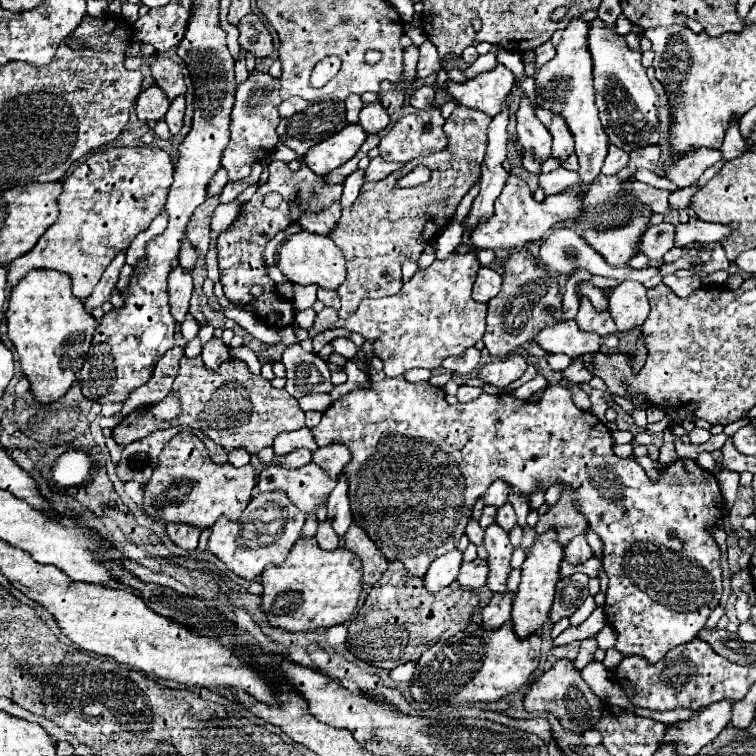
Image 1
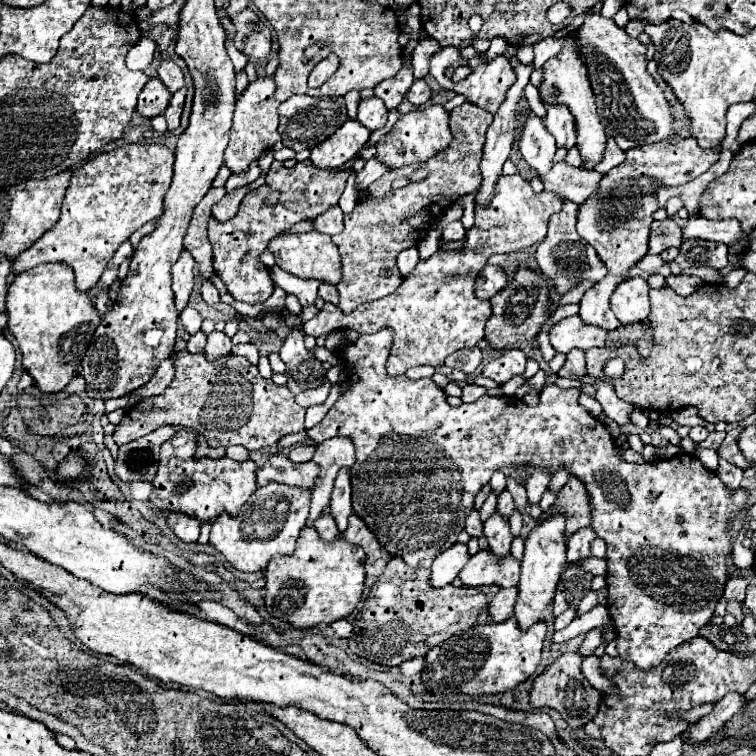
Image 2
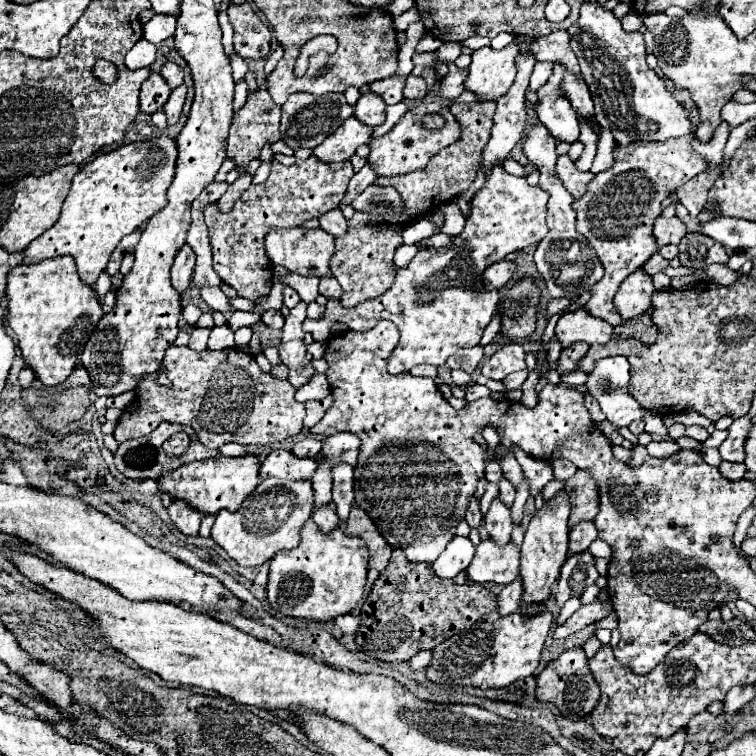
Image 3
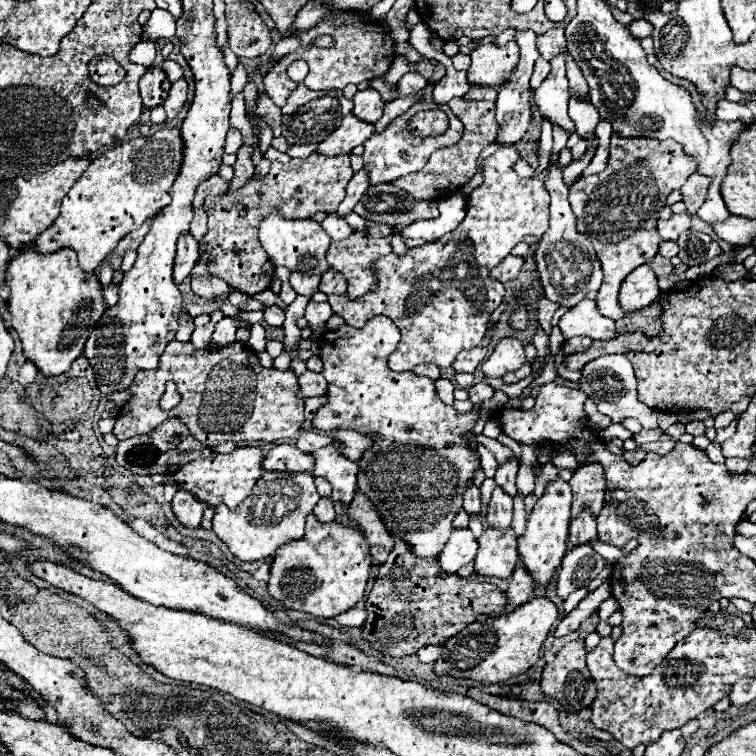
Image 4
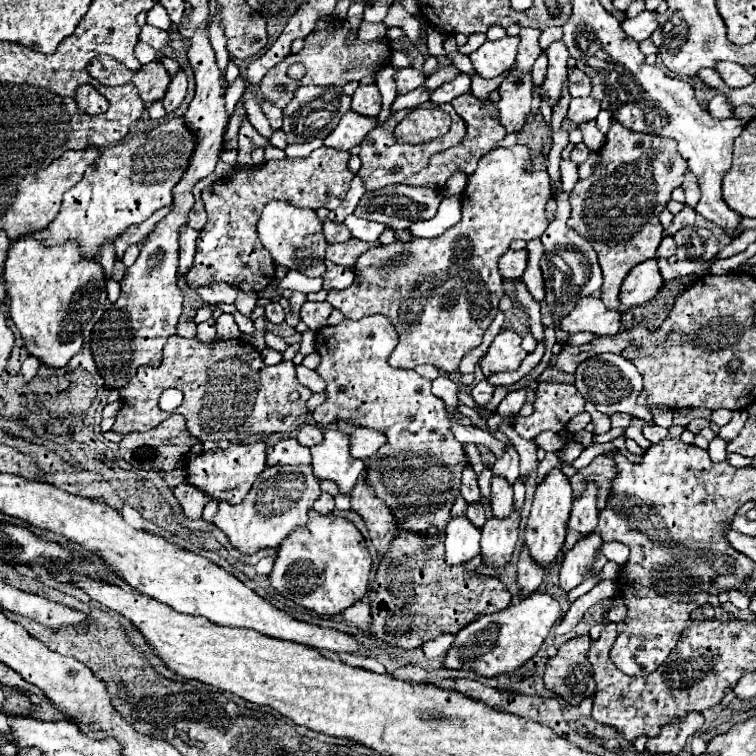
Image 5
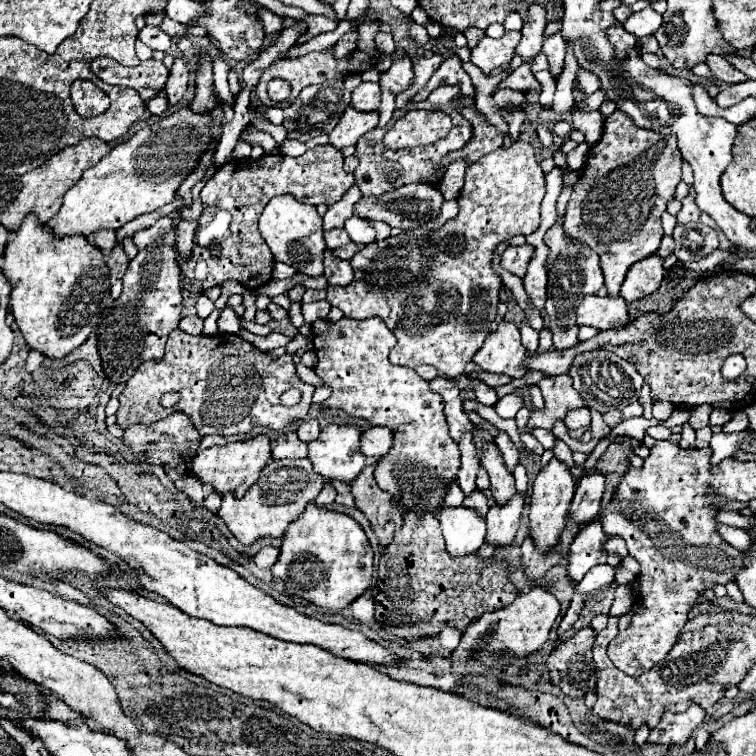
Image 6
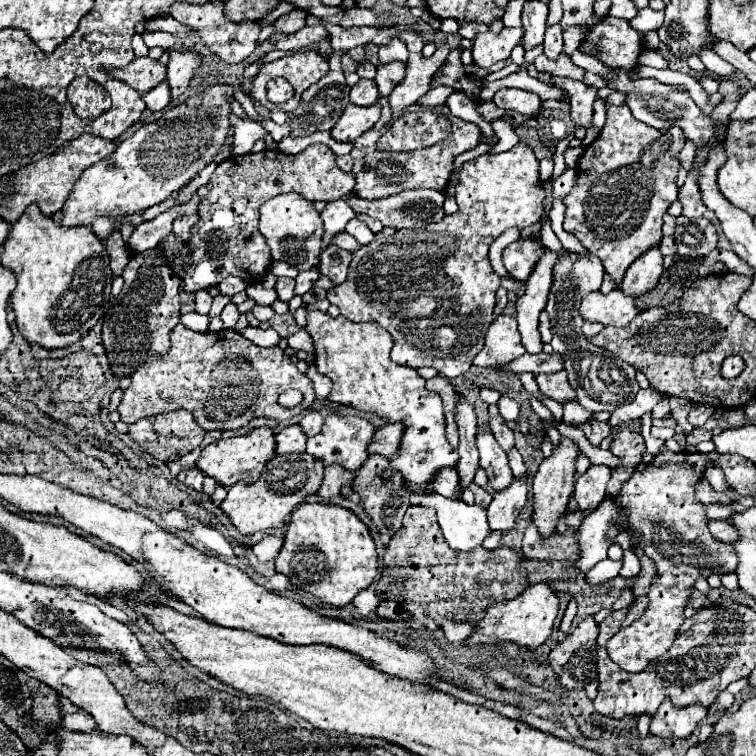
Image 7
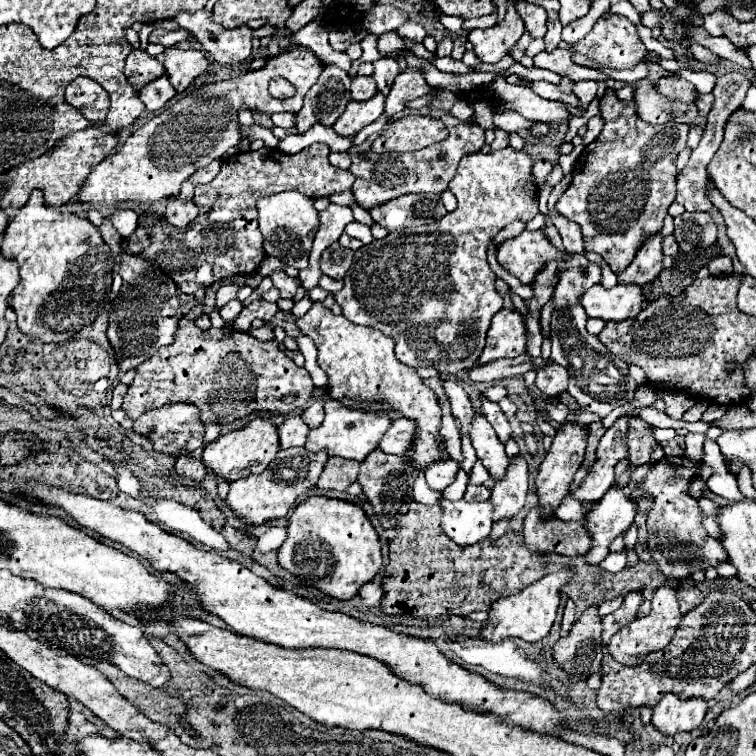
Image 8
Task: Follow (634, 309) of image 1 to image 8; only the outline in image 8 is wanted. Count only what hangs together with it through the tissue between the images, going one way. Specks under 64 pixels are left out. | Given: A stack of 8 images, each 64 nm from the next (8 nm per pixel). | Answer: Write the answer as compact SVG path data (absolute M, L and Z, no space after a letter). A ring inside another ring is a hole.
M650 234L646 236L646 240L642 242L640 250L636 252L636 258L628 264L628 268L624 268L618 274L618 282L620 284L646 284L652 282L660 270L662 270L662 236L660 234Z

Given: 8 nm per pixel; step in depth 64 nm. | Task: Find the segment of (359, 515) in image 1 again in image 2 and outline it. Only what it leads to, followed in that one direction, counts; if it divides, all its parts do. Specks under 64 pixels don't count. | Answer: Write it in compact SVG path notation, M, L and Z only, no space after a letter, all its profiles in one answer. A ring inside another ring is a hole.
M380 328L378 332L374 334L360 334L356 342L350 342L342 348L336 350L338 354L338 360L342 364L342 370L348 374L348 376L356 376L356 380L352 380L352 384L348 386L346 392L340 394L340 398L336 400L336 404L330 408L330 412L326 414L326 418L316 424L314 428L308 430L308 436L322 444L324 440L328 438L334 438L334 436L348 436L352 438L352 442L356 444L356 464L350 468L350 478L352 478L352 506L354 506L354 512L358 516L364 518L364 522L372 528L372 532L378 536L380 544L392 554L392 556L402 556L404 562L408 566L422 566L422 568L430 568L434 558L438 554L442 554L444 550L448 550L456 540L458 540L458 532L464 528L464 518L468 516L468 512L472 510L472 504L474 504L474 496L476 492L488 484L490 476L494 470L502 470L506 476L514 476L512 472L512 466L518 466L520 468L520 474L516 478L520 478L522 482L526 482L526 472L524 472L524 466L540 466L540 468L548 468L552 474L560 468L560 466L566 466L576 478L584 480L584 484L588 484L588 494L592 496L592 528L596 530L596 534L606 542L608 546L608 554L606 554L606 560L608 560L608 574L606 574L606 590L608 590L608 610L610 610L610 616L614 620L614 626L616 626L616 636L618 636L618 658L620 660L626 660L626 662L632 662L638 670L642 672L648 672L652 668L656 668L664 656L676 648L678 644L684 644L686 640L694 638L698 634L698 630L710 622L712 614L714 614L714 608L724 592L724 586L726 582L730 580L730 568L728 568L728 558L732 558L732 538L730 538L730 526L734 522L734 518L746 508L748 504L748 490L744 488L736 488L734 492L722 484L722 480L718 478L716 472L708 470L694 454L676 454L674 458L666 458L666 460L652 460L652 462L642 462L642 464L628 464L624 460L620 460L614 452L614 442L612 442L612 436L608 434L608 430L596 420L590 416L590 412L586 408L582 408L578 404L578 396L580 396L580 390L578 388L558 388L558 386L544 386L544 390L540 392L540 402L538 406L530 408L526 406L522 400L518 400L516 396L482 396L478 398L476 402L472 404L460 404L458 408L452 408L448 402L446 402L446 394L442 388L438 388L434 384L432 378L422 378L422 380L410 380L408 376L390 376L386 372L386 360L388 360L388 352L392 348L392 342L394 342L394 330L392 328Z

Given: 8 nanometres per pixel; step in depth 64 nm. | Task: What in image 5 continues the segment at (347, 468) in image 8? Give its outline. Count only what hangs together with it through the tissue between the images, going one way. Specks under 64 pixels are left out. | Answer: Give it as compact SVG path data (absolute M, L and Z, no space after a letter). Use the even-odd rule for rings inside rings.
M322 492L322 496L314 502L314 510L316 510L318 514L330 514L330 512L334 510L334 496Z

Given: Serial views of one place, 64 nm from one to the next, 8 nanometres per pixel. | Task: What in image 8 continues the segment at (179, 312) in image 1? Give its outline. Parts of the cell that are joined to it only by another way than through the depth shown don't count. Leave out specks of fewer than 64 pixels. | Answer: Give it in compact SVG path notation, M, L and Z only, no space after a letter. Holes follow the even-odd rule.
M168 198L164 206L164 218L174 224L176 228L184 228L190 220L198 216L198 208L194 200L182 200L182 198Z

